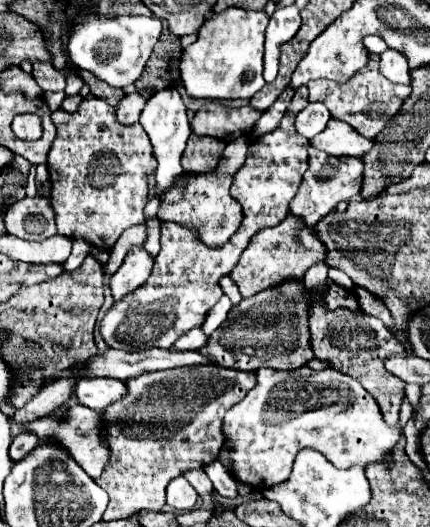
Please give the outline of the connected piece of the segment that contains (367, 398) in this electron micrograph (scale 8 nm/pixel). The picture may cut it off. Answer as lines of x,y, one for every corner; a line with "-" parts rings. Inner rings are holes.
259,369
257,371
257,387
253,391
249,391
243,401
233,405
223,417
225,439
231,443
231,459
233,459
231,473
235,479
241,479
255,489
267,489
267,487
279,485
279,483
287,481
287,477
291,475
291,465
293,465
297,453
305,447
317,449
319,453
323,453
327,457
327,461
331,461
339,469
347,469
351,465
365,467
375,461
383,461
383,465
387,465
387,467
395,465
393,463
393,449
401,437
401,423
391,427
383,419
383,413
381,413
375,397
371,397
371,393
367,389
363,389
359,381
355,381
349,375
343,375
339,371
333,371
333,369
319,371
319,413
305,413
305,415
299,415
287,423
269,425
265,409
267,409
267,399
273,393
275,385
277,385
275,369

